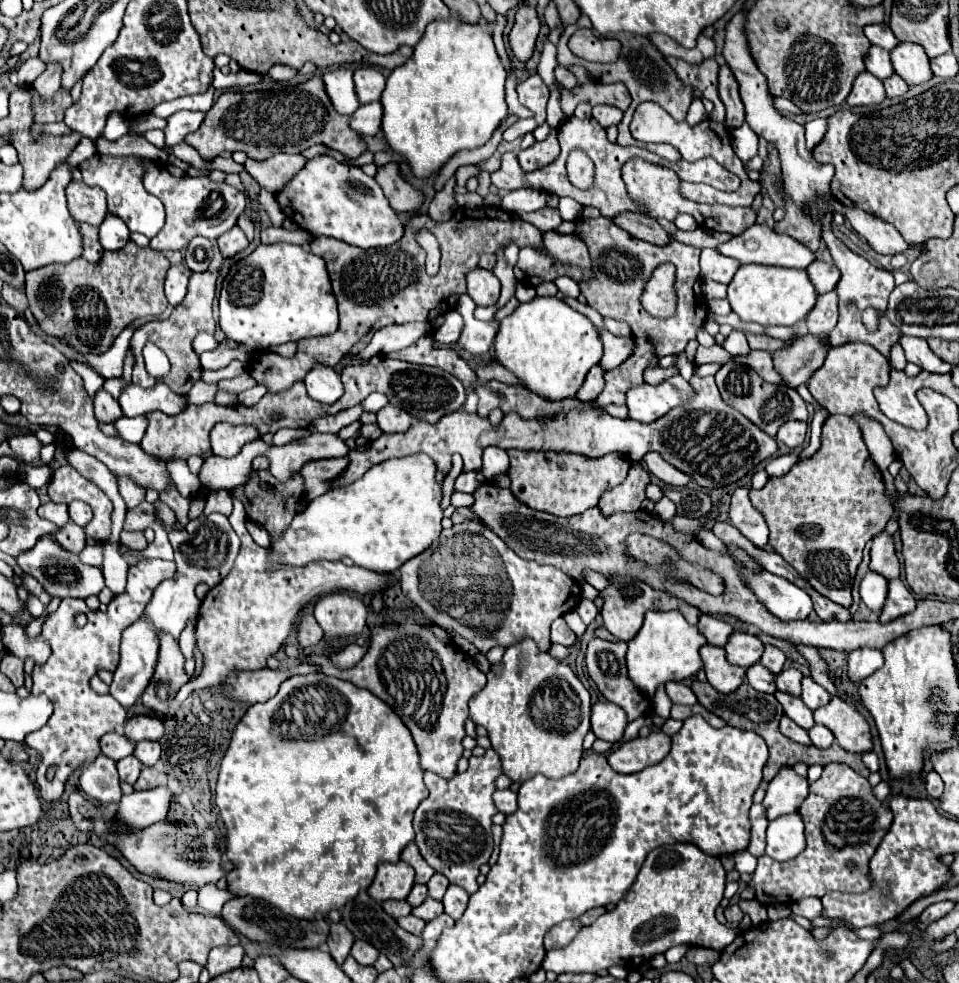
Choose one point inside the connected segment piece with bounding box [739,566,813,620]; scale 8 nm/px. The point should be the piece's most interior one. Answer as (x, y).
(784, 599)

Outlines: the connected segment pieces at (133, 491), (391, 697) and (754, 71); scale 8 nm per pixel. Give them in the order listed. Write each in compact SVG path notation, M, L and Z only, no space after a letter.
M117 476L117 484L127 508L135 508L145 500L145 488L139 488L139 484L135 484L133 480L123 480L123 476Z
M407 618L397 622L397 628L389 628L385 624L377 624L369 634L369 650L367 654L353 666L335 672L337 678L349 680L359 688L373 692L377 698L387 702L411 730L413 740L419 748L421 768L427 772L435 772L443 778L451 778L457 772L457 762L463 756L463 738L465 738L465 722L469 718L467 702L469 698L485 686L485 674L475 666L473 658L461 652L455 644L445 644L431 632L431 622Z
M745 10L739 12L737 16L733 16L733 20L727 26L727 36L725 36L725 48L723 48L723 56L727 60L727 64L731 66L737 82L739 82L739 92L741 92L741 100L745 104L745 112L747 112L747 124L765 140L773 140L777 150L779 150L779 158L781 158L781 168L783 168L783 178L785 178L785 190L791 196L791 200L795 204L801 204L811 210L811 206L815 206L815 192L829 192L829 182L833 178L833 168L831 164L819 164L813 160L811 150L807 150L805 146L805 128L799 126L797 122L783 118L775 108L773 108L773 98L767 90L767 80L765 76L759 72L759 68L753 64L751 56L749 56L749 48L747 48L747 38L743 32L743 24L745 24Z

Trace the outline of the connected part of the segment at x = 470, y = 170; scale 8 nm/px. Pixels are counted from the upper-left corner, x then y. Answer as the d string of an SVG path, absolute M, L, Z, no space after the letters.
M473 164L473 166L461 166L461 168L457 170L457 174L455 174L455 176L457 176L457 184L459 184L459 186L465 186L465 182L467 182L471 176L477 176L479 172L481 172L481 170L479 170L479 166L475 166L475 164Z

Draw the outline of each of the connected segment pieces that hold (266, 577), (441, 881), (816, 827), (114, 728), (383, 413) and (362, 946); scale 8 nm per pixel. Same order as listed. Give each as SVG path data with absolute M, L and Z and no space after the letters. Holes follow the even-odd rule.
M233 500L233 514L229 522L241 538L241 552L235 560L233 570L221 584L207 592L201 602L197 622L197 648L203 654L203 672L193 680L193 688L219 686L221 680L233 670L259 670L265 668L267 656L273 656L287 640L293 618L313 598L327 592L357 592L367 594L369 590L383 590L389 576L369 572L361 566L345 566L341 562L315 562L303 568L279 568L269 570L269 548L261 548L253 542L247 532L247 515L243 504Z
M433 874L431 880L427 882L429 896L435 898L435 900L441 900L443 894L445 894L445 890L447 890L447 886L449 886L449 882L447 882L447 878L443 874Z
M827 764L823 768L823 774L817 782L813 782L809 786L809 796L805 798L805 802L799 806L799 814L805 822L805 834L807 834L807 850L801 852L797 858L789 860L789 862L775 862L769 856L761 856L757 860L757 870L753 874L751 886L755 890L755 898L763 904L793 904L801 898L807 896L817 896L823 898L827 892L865 892L871 884L867 878L867 870L869 870L869 860L875 854L877 846L881 844L883 836L887 834L891 822L893 822L893 814L889 808L883 806L883 802L879 802L873 796L873 788L867 782L867 778L859 776L857 772L853 772L847 764ZM847 862L853 862L853 868L847 868Z
M143 560L137 566L129 568L127 588L123 594L115 596L107 612L91 612L85 606L85 600L63 598L59 608L47 618L43 624L43 638L51 644L53 654L41 666L33 668L33 694L45 694L51 698L55 712L49 722L39 728L39 732L31 732L25 744L41 754L41 762L37 768L37 786L43 800L53 802L61 798L65 790L65 782L69 774L81 764L89 764L99 756L99 740L107 732L119 732L127 720L125 708L113 700L111 696L101 696L89 688L89 678L97 674L101 668L115 670L119 664L119 642L121 634L131 622L139 620L147 600L151 600L151 592L167 578L175 574L175 562L167 560ZM85 614L87 624L79 628L75 624L75 616ZM55 768L53 778L47 778L47 770Z
M385 406L377 412L377 424L385 434L397 434L407 432L411 426L411 416L403 408L397 406Z
M357 940L357 942L353 944L351 956L353 956L361 966L373 966L375 960L377 960L377 956L379 956L379 952L377 952L371 944L367 944L365 940Z

